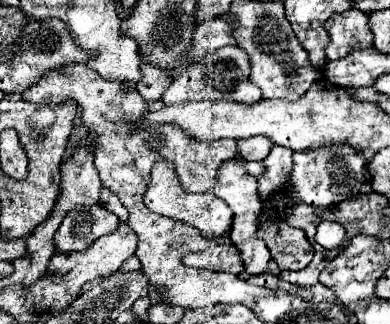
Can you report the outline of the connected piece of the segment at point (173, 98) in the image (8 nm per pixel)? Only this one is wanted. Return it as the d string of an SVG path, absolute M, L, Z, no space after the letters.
M228 46L228 48L220 48L212 52L200 64L194 64L192 68L184 70L164 92L162 102L164 106L172 106L186 100L232 100L232 102L242 102L242 104L260 102L262 92L250 82L248 54L244 54L244 50L238 46Z

